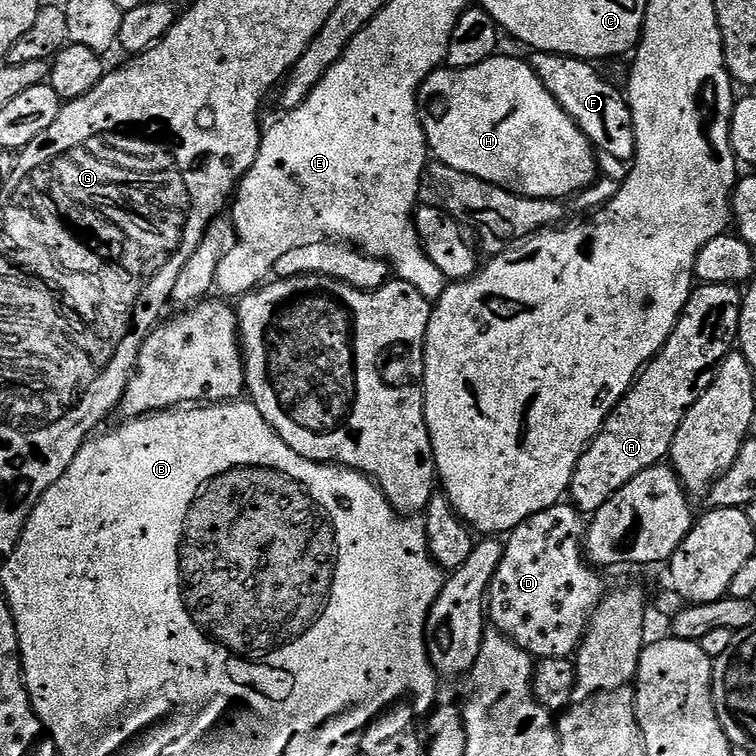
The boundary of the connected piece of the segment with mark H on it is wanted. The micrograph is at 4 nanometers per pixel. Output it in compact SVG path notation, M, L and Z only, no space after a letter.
M497 54L478 66L470 66L469 68L441 66L437 68L435 72L428 75L426 82L420 88L420 121L428 139L431 155L439 163L450 166L454 170L462 170L462 174L470 174L474 178L482 178L486 182L497 184L499 188L507 188L509 192L515 192L517 196L533 196L534 198L559 201L564 198L560 196L566 195L565 197L567 197L569 194L575 193L577 190L591 184L598 176L598 172L596 172L596 159L598 159L598 156L592 147L592 143L588 141L586 134L582 134L582 130L572 121L570 114L566 114L566 110L562 110L562 106L556 101L554 94L550 94L550 90L546 90L546 86L538 78L538 74L527 59L519 60L516 56Z

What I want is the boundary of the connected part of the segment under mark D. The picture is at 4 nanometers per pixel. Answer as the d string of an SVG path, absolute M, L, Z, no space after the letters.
M561 502L539 511L507 535L502 562L492 579L486 601L488 618L497 631L535 659L575 657L588 632L588 624L606 595L603 578L586 559L585 540L585 513L571 502Z

